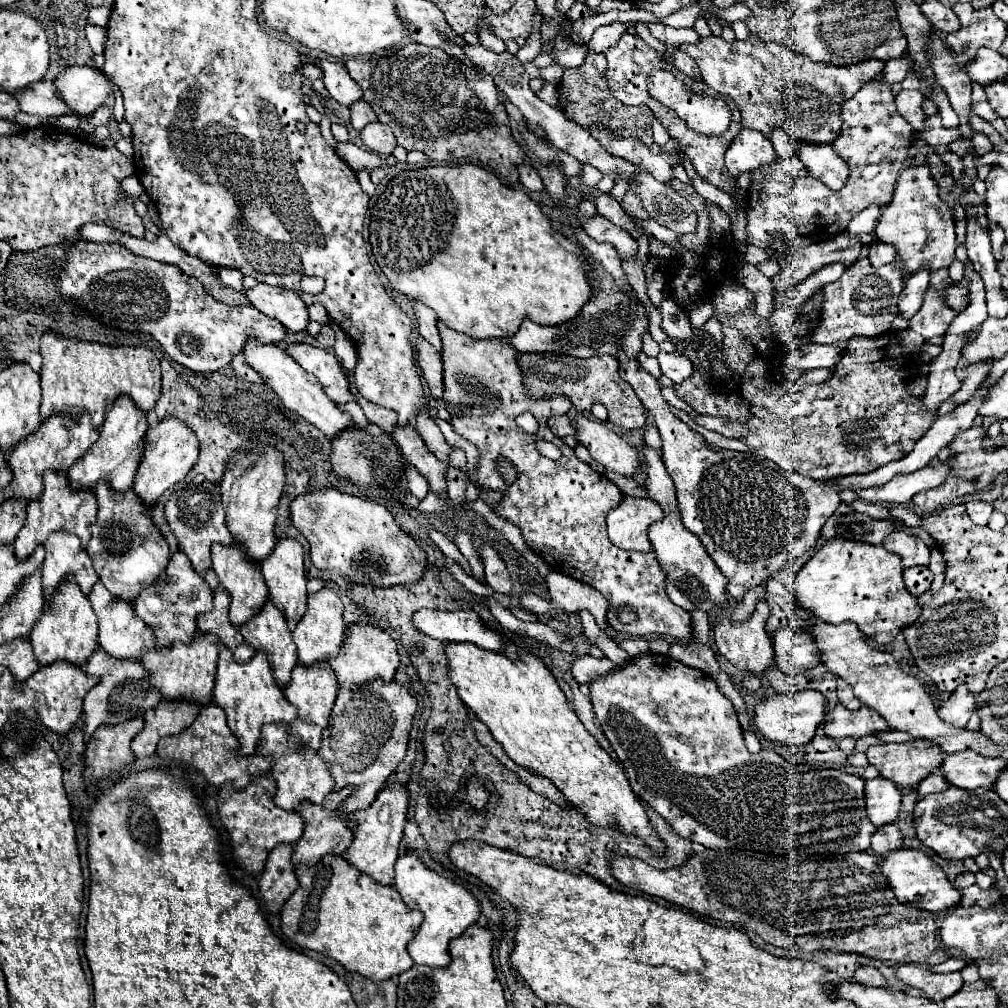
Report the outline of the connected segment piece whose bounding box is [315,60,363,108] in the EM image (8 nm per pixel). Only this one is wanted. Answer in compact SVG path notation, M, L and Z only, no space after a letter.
M315 60L317 66L323 68L323 82L329 90L331 98L337 100L341 106L351 106L355 100L361 100L363 92L359 90L359 84L347 74L347 68L343 64L335 64L329 60Z

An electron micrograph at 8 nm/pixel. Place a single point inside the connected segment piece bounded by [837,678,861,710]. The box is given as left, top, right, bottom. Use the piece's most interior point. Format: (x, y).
(844, 691)

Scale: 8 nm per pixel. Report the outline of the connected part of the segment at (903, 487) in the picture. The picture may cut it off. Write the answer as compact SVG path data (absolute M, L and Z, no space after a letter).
M939 464L937 468L925 466L923 470L915 470L911 474L899 474L893 480L889 480L885 486L879 488L857 488L857 496L867 502L893 502L893 504L905 504L909 502L917 492L941 486L947 480L947 474L951 474L951 466Z

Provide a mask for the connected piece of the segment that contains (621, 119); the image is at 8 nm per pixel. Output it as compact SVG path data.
M587 50L587 56L581 66L577 68L567 68L563 72L563 78L559 82L559 98L565 108L565 116L573 120L575 124L589 128L589 126L599 126L603 124L605 128L611 128L615 136L633 136L639 138L645 146L653 144L653 134L651 134L651 120L653 112L649 106L625 106L619 100L613 98L613 94L607 90L607 80L603 78L605 72L605 56L597 54L593 50Z

